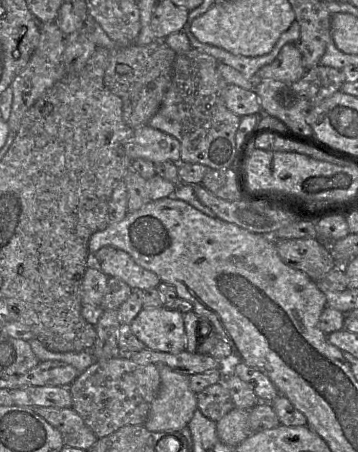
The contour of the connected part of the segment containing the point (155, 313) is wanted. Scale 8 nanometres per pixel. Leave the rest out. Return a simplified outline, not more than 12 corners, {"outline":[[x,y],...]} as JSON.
{"outline":[[143,308],[129,326],[146,348],[177,354],[183,316]]}

